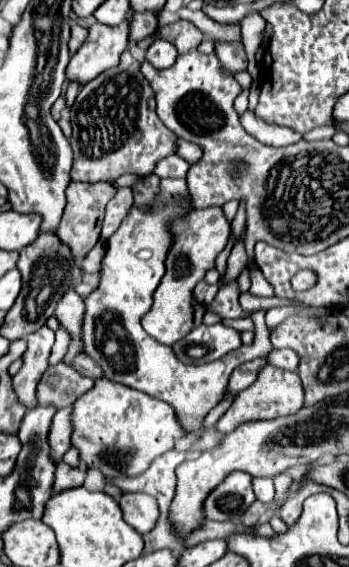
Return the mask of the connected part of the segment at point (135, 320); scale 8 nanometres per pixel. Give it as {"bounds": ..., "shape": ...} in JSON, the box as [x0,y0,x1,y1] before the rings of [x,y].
{"bounds":[83,178,273,434],"shape":[[[161,178],[155,208],[151,208],[151,212],[143,212],[143,208],[135,208],[133,204],[123,224],[107,240],[101,268],[101,284],[85,298],[87,314],[83,322],[83,346],[85,354],[95,358],[103,366],[107,380],[125,384],[129,388],[149,394],[151,398],[167,402],[175,408],[175,414],[185,434],[197,434],[203,430],[203,420],[209,410],[221,402],[231,372],[249,360],[267,356],[273,346],[269,342],[269,330],[265,323],[266,309],[251,315],[255,326],[251,346],[241,346],[235,352],[223,356],[221,360],[203,366],[181,364],[171,346],[159,344],[155,338],[143,332],[141,316],[147,314],[153,304],[153,292],[165,274],[165,258],[175,240],[171,224],[189,214],[187,208],[181,208],[181,204],[175,202],[177,196],[189,198],[187,182],[179,178]]]}

